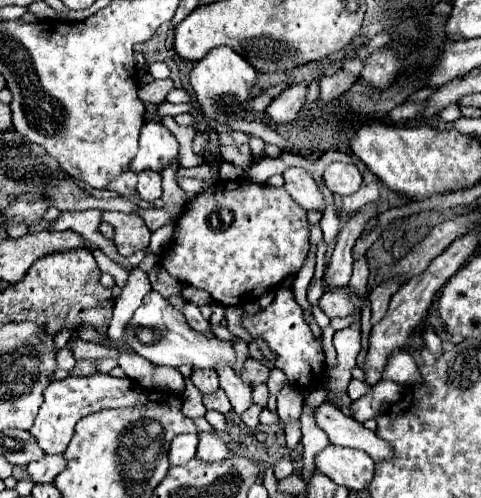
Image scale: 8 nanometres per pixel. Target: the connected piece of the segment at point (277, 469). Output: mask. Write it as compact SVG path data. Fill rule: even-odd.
M284 456L282 460L278 460L278 464L274 464L274 474L276 474L276 478L286 478L286 476L290 476L292 474L292 460L290 460L290 456Z

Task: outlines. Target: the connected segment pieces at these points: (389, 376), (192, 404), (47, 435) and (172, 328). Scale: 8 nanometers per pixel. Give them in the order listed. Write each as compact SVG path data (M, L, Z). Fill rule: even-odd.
M396 350L390 354L382 370L382 380L394 380L396 384L402 384L402 386L416 386L422 382L422 374L408 352Z
M188 380L186 382L186 390L184 390L184 404L182 404L182 412L188 418L198 418L206 414L206 408L202 404L202 392Z
M92 374L92 376L66 376L62 380L54 380L46 390L44 390L44 402L38 410L36 422L30 428L32 436L38 440L40 448L46 454L58 454L64 452L68 442L72 440L74 426L80 418L104 410L104 408L126 408L136 404L140 400L142 388L138 382L130 378L114 378L110 374Z
M150 290L148 296L144 296L142 306L134 312L124 342L140 356L148 358L152 364L160 366L172 366L178 368L182 364L190 364L192 368L214 368L222 364L234 364L234 348L228 342L222 342L218 338L208 338L196 330L192 330L184 318L184 314L176 312L172 304L168 304L166 298L162 298L156 290Z

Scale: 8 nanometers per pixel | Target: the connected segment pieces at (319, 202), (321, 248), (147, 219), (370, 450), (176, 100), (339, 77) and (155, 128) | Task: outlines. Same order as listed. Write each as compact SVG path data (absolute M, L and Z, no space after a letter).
M288 168L284 174L286 190L288 194L304 208L304 210L318 210L324 212L326 202L322 192L318 190L318 184L304 168Z
M322 240L317 247L315 271L314 271L314 276L311 280L311 283L316 279L322 279L324 276L324 270L326 267L325 254L327 249L328 249L328 246L324 242L324 240Z
M135 208L134 212L143 218L146 226L148 226L152 232L169 224L172 219L171 214L167 210L164 210L164 208L147 210Z
M324 402L316 412L318 426L328 434L328 440L336 446L348 446L366 452L374 462L384 462L394 458L394 448L390 442L382 440L376 432L364 428L364 424L342 414L332 404Z
M172 88L167 94L166 101L172 104L180 104L184 102L190 102L189 94L182 88Z
M340 70L334 76L324 76L320 78L320 102L332 102L336 100L340 94L344 94L350 86L354 84L354 78L350 74L346 74L344 70Z
M148 120L140 130L140 148L130 162L130 170L162 170L176 154L176 136L162 122Z

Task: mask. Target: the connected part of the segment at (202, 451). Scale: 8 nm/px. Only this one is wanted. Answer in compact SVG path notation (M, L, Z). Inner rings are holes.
M200 432L198 434L198 458L204 458L208 462L216 462L216 460L224 460L228 456L228 446L224 444L224 440L218 436L218 432Z

